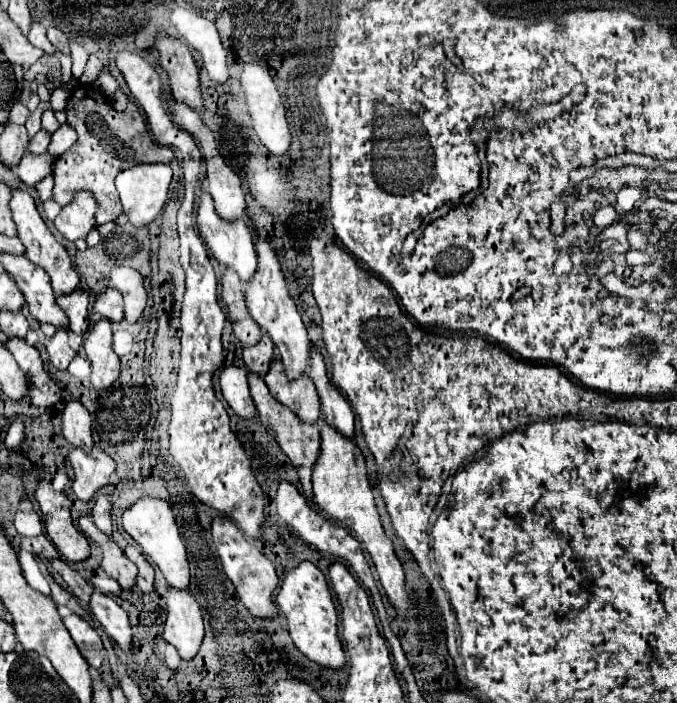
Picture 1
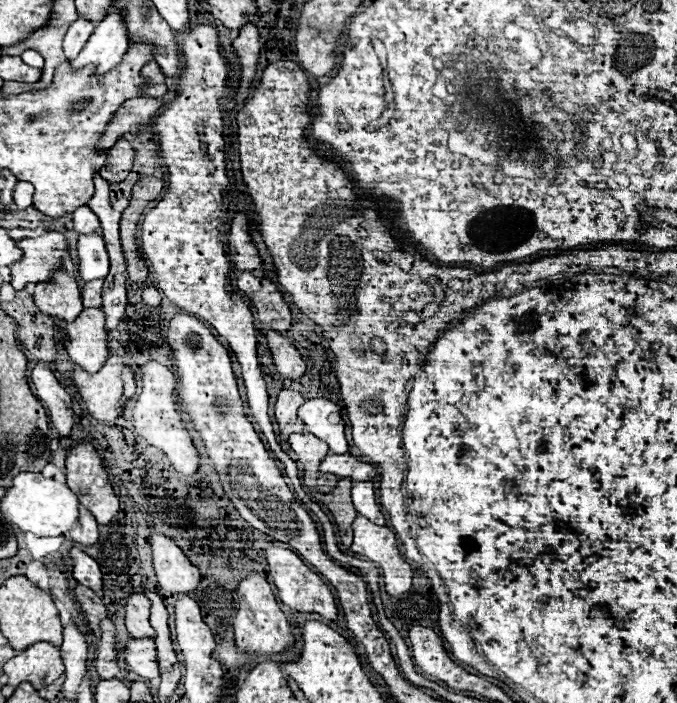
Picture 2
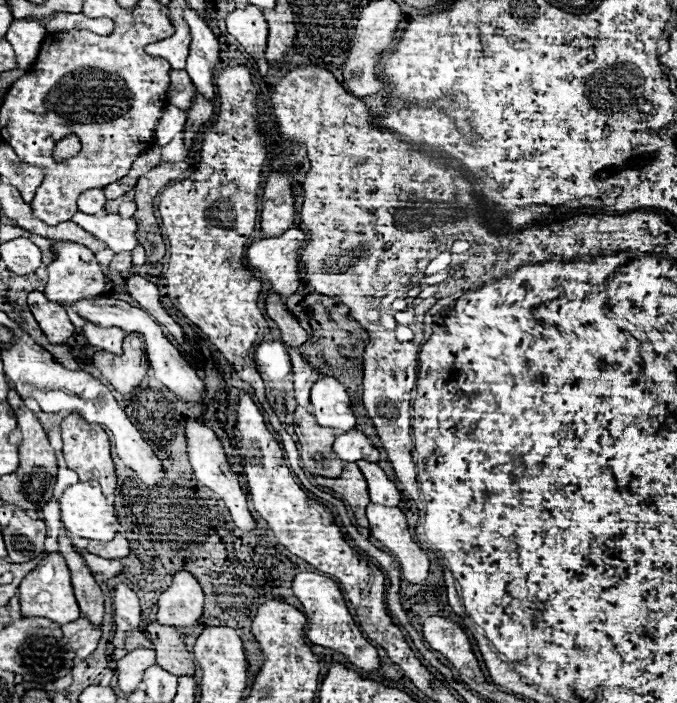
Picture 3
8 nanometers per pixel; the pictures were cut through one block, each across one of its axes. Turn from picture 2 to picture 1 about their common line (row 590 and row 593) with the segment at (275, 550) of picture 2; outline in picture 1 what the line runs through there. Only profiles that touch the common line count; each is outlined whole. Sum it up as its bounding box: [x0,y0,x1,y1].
[276,562,346,672]

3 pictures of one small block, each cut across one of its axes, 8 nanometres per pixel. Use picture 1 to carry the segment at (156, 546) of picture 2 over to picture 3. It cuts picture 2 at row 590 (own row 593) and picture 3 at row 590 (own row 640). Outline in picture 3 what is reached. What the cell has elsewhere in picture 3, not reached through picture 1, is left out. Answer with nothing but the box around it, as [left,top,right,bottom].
[156,572,204,636]

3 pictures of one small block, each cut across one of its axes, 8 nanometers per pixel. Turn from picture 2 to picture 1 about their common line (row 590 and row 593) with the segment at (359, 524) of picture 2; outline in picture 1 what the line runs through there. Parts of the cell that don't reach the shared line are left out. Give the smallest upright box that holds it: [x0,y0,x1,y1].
[312,418,408,612]

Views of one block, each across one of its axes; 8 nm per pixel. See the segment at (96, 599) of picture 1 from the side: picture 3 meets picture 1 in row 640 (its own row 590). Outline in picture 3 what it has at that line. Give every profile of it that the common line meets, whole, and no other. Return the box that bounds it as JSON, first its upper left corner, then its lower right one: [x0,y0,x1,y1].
[114,584,140,648]

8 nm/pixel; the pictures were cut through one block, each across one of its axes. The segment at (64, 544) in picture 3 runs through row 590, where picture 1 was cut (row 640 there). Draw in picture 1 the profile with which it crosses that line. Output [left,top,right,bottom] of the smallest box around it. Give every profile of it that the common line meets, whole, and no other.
[64,614,102,668]

